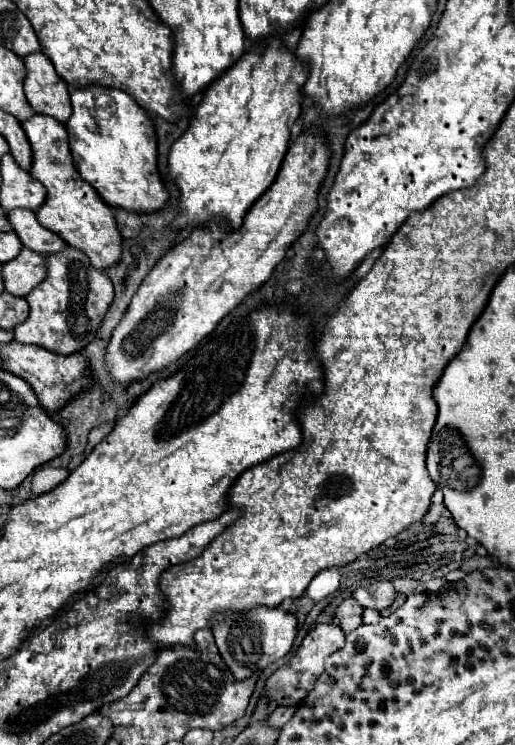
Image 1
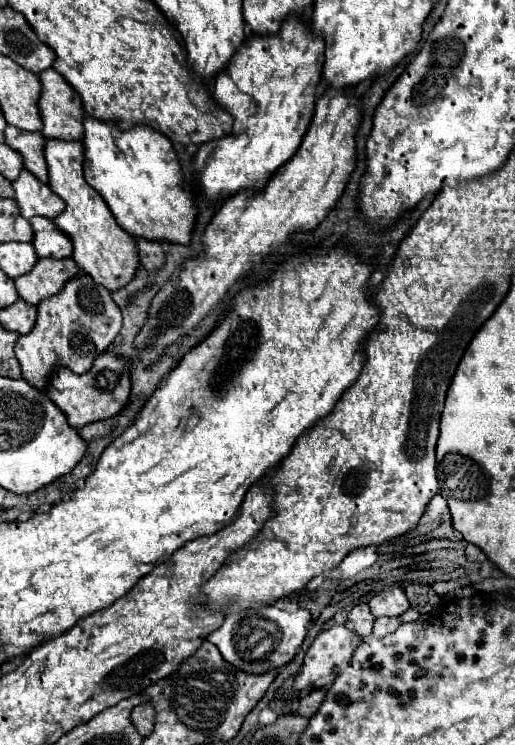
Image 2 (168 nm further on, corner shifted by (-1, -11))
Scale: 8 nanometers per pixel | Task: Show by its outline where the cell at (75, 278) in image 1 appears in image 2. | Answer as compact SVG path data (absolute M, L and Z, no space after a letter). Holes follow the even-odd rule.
M80 274L66 282L64 290L42 300L38 304L36 326L18 338L16 358L22 366L22 378L36 390L44 390L52 372L68 368L74 374L84 374L92 368L92 362L112 344L122 328L122 314L112 294L94 284L88 274Z

